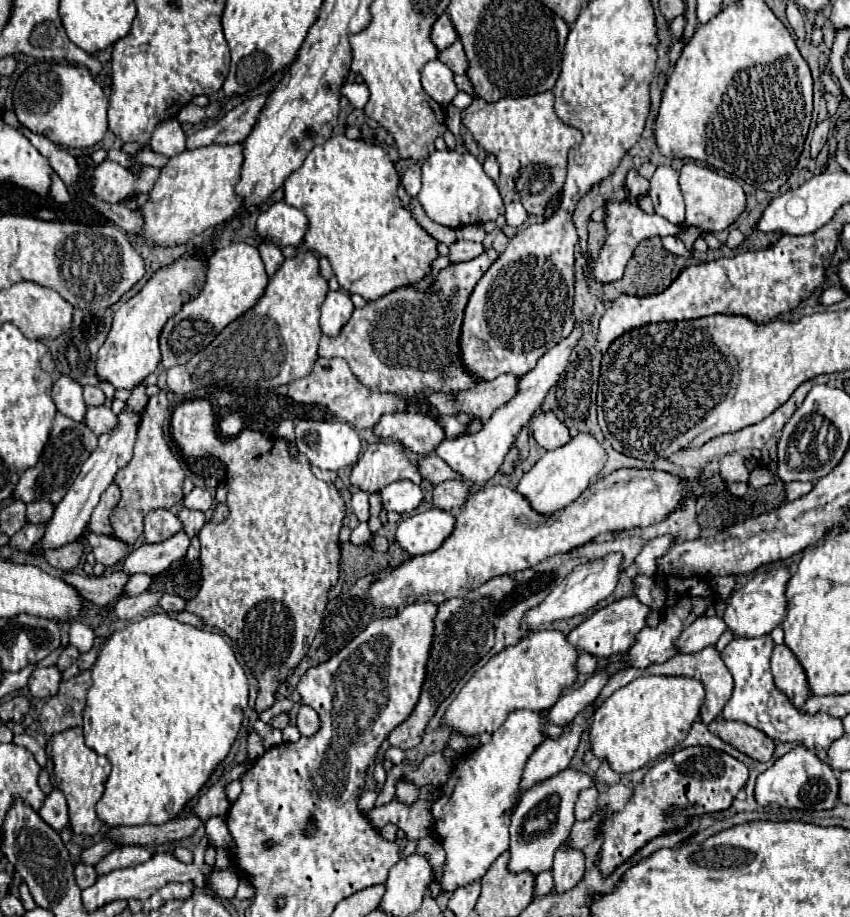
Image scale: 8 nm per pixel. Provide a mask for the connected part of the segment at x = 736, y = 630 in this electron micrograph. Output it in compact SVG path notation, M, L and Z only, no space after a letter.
M785 567L763 571L731 595L723 613L723 621L727 623L727 629L733 633L733 637L763 637L781 623L781 619L785 617L785 583L789 581L789 577L789 569Z

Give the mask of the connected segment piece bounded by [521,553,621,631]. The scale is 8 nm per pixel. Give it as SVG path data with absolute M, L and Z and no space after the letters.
M613 553L607 555L603 559L595 559L589 561L585 565L577 565L539 605L531 607L523 619L521 619L521 629L525 631L537 631L541 627L551 625L557 619L567 619L567 617L575 617L575 615L583 615L587 613L591 607L595 607L599 601L607 599L619 579L619 565L621 565L621 555Z

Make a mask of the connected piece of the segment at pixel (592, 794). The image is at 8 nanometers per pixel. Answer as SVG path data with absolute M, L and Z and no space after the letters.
M589 787L579 793L579 801L575 805L575 819L577 821L587 821L595 813L597 807L597 789Z

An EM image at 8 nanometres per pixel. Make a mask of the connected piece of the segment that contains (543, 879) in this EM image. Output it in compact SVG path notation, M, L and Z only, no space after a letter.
M543 871L541 875L537 875L535 877L535 897L545 897L545 895L549 895L549 891L551 891L551 887L553 887L553 875L551 875L551 871Z

